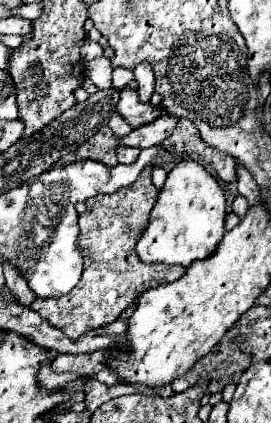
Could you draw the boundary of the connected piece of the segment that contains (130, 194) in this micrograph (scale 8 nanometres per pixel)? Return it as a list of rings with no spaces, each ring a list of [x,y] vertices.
[[[151,164],[143,168],[139,178],[113,194],[99,194],[87,200],[87,212],[79,216],[81,228],[81,246],[85,268],[79,284],[71,294],[47,304],[33,302],[31,308],[39,312],[53,326],[63,330],[71,340],[79,340],[85,332],[103,328],[121,318],[121,314],[135,306],[139,294],[155,288],[159,284],[175,282],[185,274],[185,268],[167,266],[167,264],[143,264],[135,252],[135,244],[141,232],[149,224],[151,208],[157,202],[157,188],[151,182]]]

